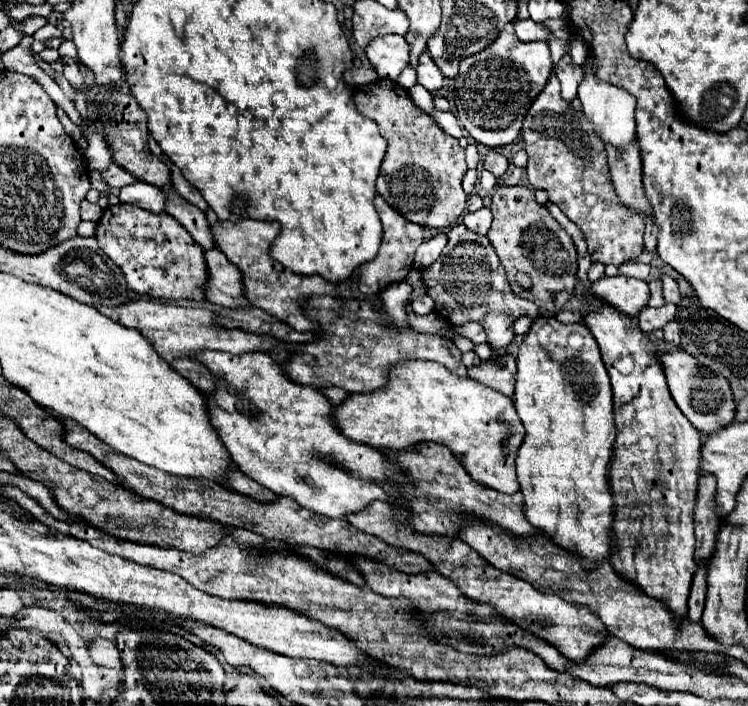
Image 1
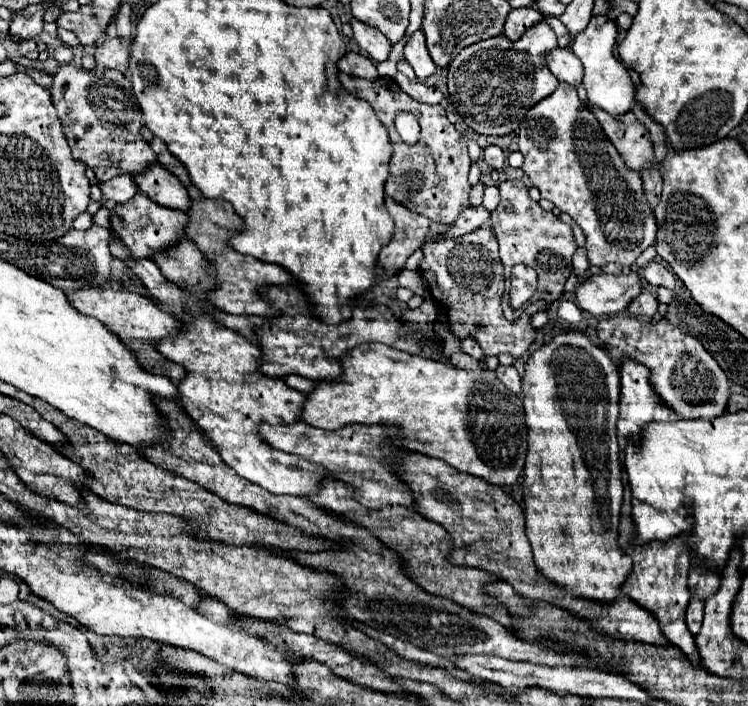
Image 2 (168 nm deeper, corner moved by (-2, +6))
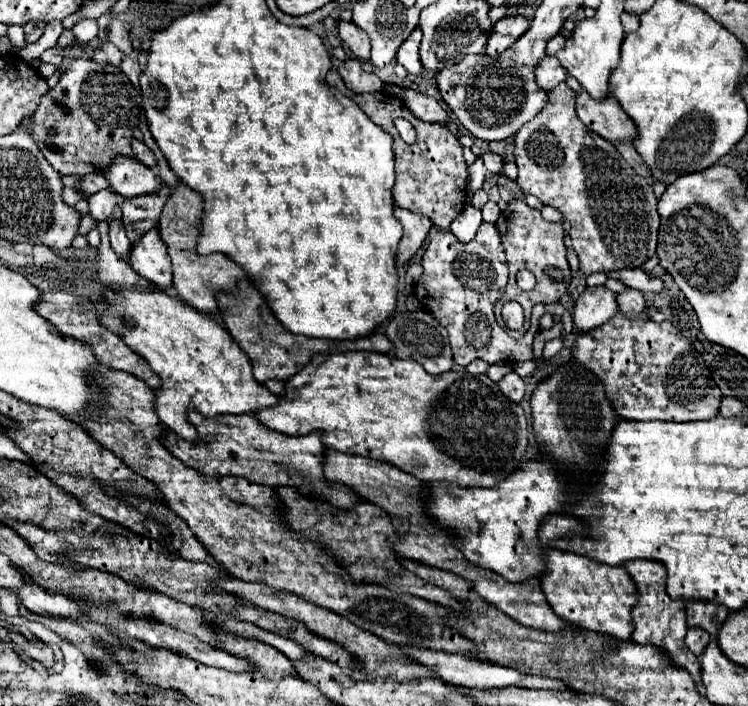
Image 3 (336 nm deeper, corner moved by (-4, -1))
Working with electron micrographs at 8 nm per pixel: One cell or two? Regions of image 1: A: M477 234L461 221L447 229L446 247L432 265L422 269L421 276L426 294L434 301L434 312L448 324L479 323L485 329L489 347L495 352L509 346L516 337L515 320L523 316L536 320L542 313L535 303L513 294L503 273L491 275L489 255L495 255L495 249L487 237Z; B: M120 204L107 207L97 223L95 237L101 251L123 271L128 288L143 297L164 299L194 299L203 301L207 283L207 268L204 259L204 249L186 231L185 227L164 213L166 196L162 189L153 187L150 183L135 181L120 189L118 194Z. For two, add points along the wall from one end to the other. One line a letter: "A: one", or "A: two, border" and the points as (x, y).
A: one
B: two, border (120, 203), (127, 202), (156, 213), (163, 212)

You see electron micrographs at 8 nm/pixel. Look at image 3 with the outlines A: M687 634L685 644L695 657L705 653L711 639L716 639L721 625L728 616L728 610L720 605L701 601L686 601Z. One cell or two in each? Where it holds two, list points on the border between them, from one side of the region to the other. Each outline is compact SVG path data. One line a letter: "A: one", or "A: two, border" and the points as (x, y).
A: two, border (688, 629), (698, 627), (711, 638)

